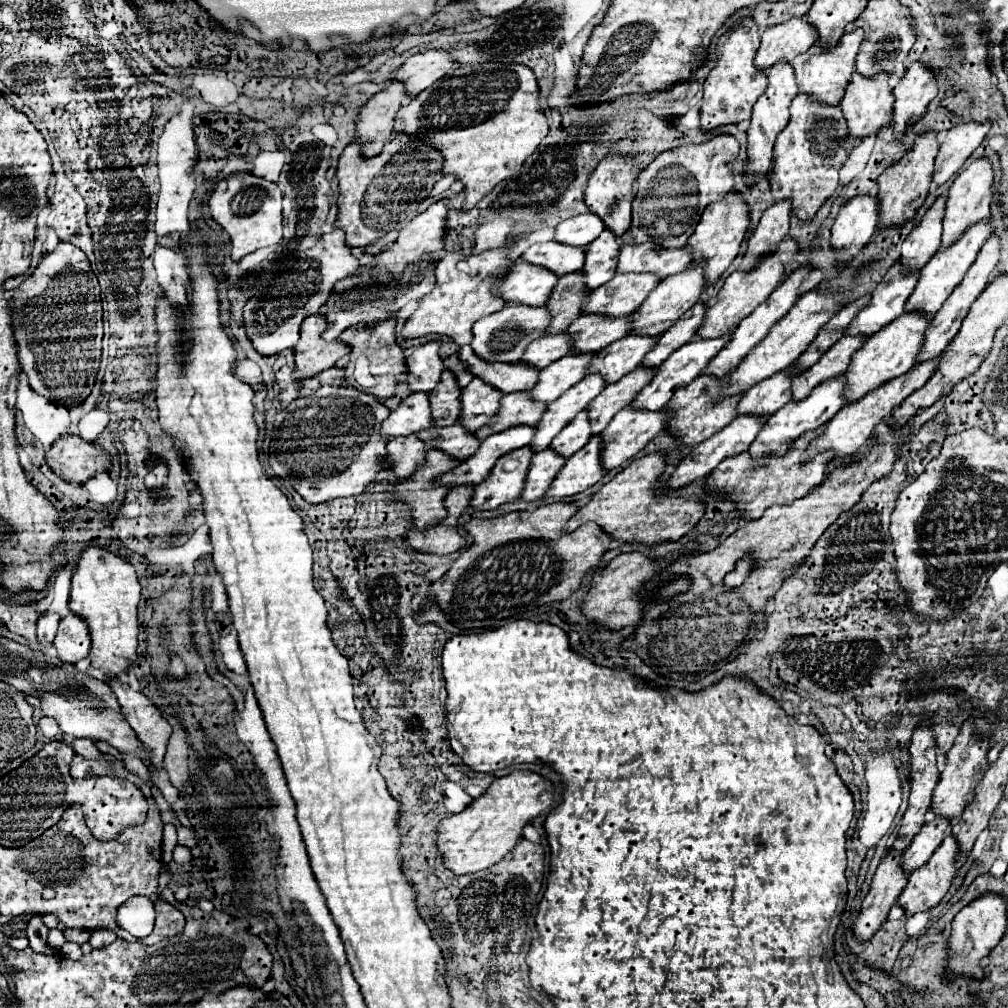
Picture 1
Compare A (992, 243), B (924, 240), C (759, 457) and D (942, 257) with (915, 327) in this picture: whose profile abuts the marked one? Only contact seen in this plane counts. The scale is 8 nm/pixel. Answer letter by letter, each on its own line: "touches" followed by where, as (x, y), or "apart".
A: touches (922, 341)
B: apart
C: touches (843, 388)
D: touches (918, 311)

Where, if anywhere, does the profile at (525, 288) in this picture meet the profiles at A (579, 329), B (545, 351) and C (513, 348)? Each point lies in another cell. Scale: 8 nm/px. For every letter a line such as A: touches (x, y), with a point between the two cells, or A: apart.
A: apart
B: apart
C: touches (525, 304)

